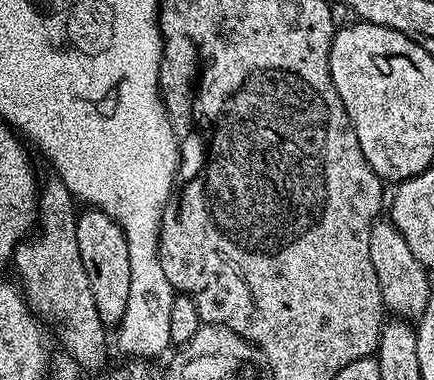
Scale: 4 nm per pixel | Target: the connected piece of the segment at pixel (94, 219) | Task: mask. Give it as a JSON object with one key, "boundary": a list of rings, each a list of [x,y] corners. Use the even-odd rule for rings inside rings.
{"boundary":[[[92,206],[84,211],[78,215],[75,226],[75,238],[79,238],[79,258],[83,258],[83,270],[91,282],[91,295],[95,298],[99,318],[106,326],[117,326],[127,310],[127,298],[131,294],[131,257],[127,255],[127,238],[107,213]]]}

